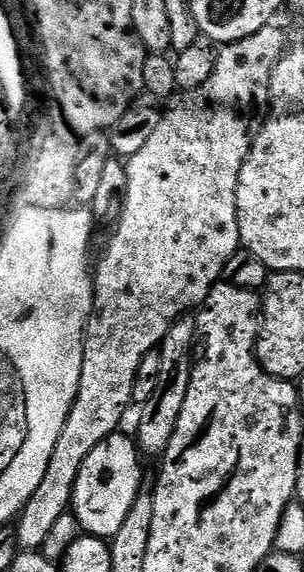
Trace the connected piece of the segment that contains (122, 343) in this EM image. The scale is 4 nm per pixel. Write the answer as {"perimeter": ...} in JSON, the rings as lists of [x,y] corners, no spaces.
{"perimeter":[[[267,24],[257,30],[252,36],[248,36],[244,40],[236,40],[235,42],[227,42],[217,51],[214,59],[214,67],[208,76],[208,80],[204,80],[204,84],[200,88],[183,93],[182,99],[179,102],[174,102],[162,114],[162,119],[157,123],[153,123],[153,130],[148,136],[148,142],[144,144],[144,148],[140,149],[136,155],[132,156],[125,163],[126,168],[126,191],[120,194],[121,213],[118,215],[116,225],[113,227],[114,235],[110,238],[110,243],[106,246],[106,251],[102,254],[102,259],[98,262],[98,271],[93,271],[92,274],[92,294],[94,290],[94,311],[91,309],[88,314],[86,329],[82,335],[82,365],[78,368],[78,391],[74,397],[72,408],[68,412],[68,420],[64,424],[64,428],[60,432],[60,440],[56,440],[56,448],[52,452],[52,456],[48,460],[48,472],[44,472],[44,480],[40,480],[40,488],[36,488],[36,492],[32,492],[32,496],[28,500],[28,504],[22,509],[21,514],[16,519],[16,527],[18,526],[18,536],[16,532],[16,546],[22,552],[38,552],[51,541],[50,533],[54,530],[54,525],[62,518],[62,513],[67,513],[71,507],[74,497],[74,485],[76,484],[76,476],[80,472],[80,464],[84,464],[84,460],[88,460],[88,452],[92,452],[92,448],[96,448],[102,442],[107,441],[115,433],[114,430],[118,426],[118,421],[122,418],[122,413],[126,410],[126,405],[130,402],[130,389],[134,386],[134,377],[138,374],[138,369],[142,366],[142,361],[146,357],[153,355],[158,349],[158,345],[164,340],[164,336],[175,322],[181,322],[187,317],[186,314],[197,311],[210,297],[210,289],[218,282],[218,279],[227,273],[226,261],[230,258],[230,242],[226,239],[226,221],[231,221],[232,211],[234,210],[234,193],[238,187],[238,177],[240,176],[240,168],[244,164],[244,160],[250,151],[250,143],[252,141],[252,126],[250,130],[250,121],[254,118],[254,101],[258,98],[258,85],[267,83],[270,79],[270,72],[274,69],[275,62],[282,57],[287,49],[288,41],[282,35],[282,30],[275,24]]]}

